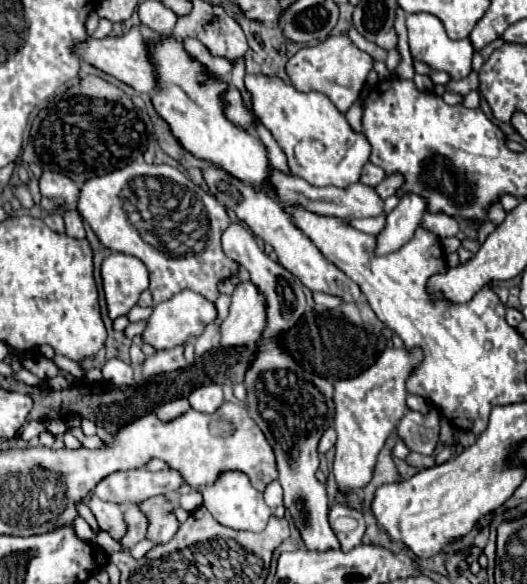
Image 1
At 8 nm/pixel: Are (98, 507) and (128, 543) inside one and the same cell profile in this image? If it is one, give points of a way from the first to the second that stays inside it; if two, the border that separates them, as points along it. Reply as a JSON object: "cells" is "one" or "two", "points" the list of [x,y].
{"cells":"two","points":[[119,541],[123,537],[123,534],[125,534],[126,530],[126,524],[123,520],[123,511],[121,506]]}

